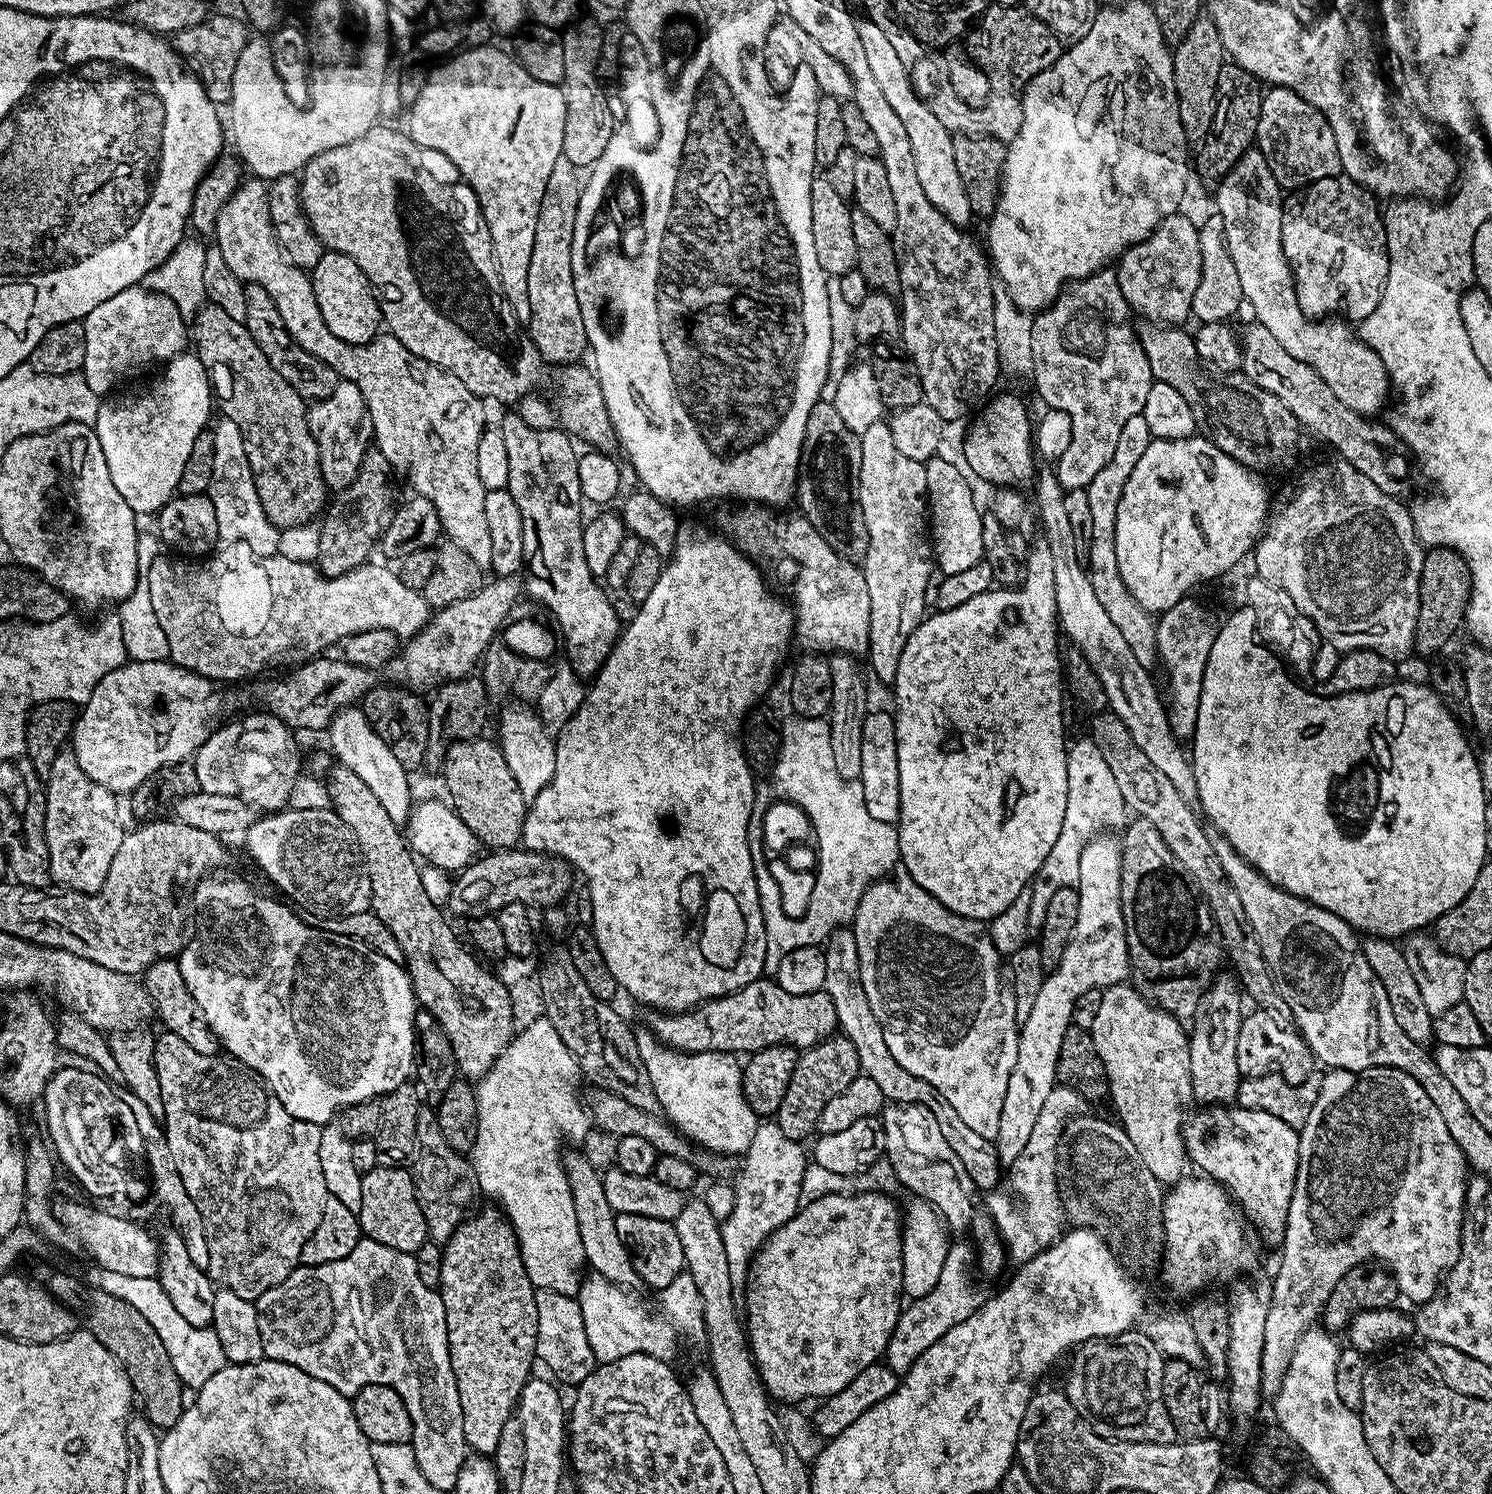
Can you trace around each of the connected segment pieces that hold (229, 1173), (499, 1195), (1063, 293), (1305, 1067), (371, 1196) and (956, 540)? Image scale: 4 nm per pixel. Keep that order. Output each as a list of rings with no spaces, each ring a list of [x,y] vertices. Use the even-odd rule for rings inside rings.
[[[161,1033],[156,1036],[154,1062],[162,1086],[164,1137],[170,1142],[174,1166],[182,1174],[182,1186],[202,1214],[206,1250],[210,1250],[206,1273],[221,1289],[255,1302],[298,1267],[302,1246],[322,1222],[329,1195],[318,1159],[321,1125],[289,1114],[268,1085],[241,1060],[224,1054],[198,1054],[178,1034]]]
[[[546,1018],[540,1020],[532,1020],[528,1024],[528,1029],[524,1033],[517,1035],[508,1043],[506,1050],[494,1062],[494,1066],[490,1066],[490,1070],[485,1076],[481,1076],[476,1088],[476,1097],[478,1098],[478,1138],[474,1142],[470,1159],[472,1169],[476,1175],[476,1186],[481,1193],[484,1192],[489,1196],[489,1201],[495,1202],[502,1209],[505,1216],[512,1223],[512,1229],[516,1235],[516,1241],[520,1247],[522,1254],[522,1262],[526,1266],[526,1274],[530,1278],[533,1288],[545,1288],[548,1291],[556,1291],[558,1294],[579,1297],[580,1281],[586,1275],[586,1261],[584,1251],[582,1250],[582,1234],[578,1234],[578,1214],[574,1214],[574,1198],[570,1194],[570,1182],[564,1173],[564,1161],[562,1159],[562,1147],[560,1142],[564,1139],[580,1140],[587,1134],[590,1129],[590,1112],[580,1101],[580,1092],[576,1089],[576,1084],[572,1079],[578,1076],[576,1059],[568,1055],[564,1051],[560,1039],[558,1038],[558,1030],[554,1030],[554,1026]]]
[[[1112,270],[1094,272],[1085,280],[1073,280],[1060,289],[1060,296],[1050,307],[1035,313],[1031,379],[1036,379],[1036,392],[1045,400],[1045,405],[1070,414],[1072,423],[1070,446],[1064,448],[1062,458],[1054,464],[1058,482],[1065,490],[1087,488],[1090,482],[1094,482],[1094,474],[1098,474],[1098,470],[1110,462],[1114,446],[1118,446],[1122,426],[1126,426],[1130,418],[1141,415],[1146,406],[1146,394],[1150,394],[1154,381],[1137,329],[1132,329],[1132,319],[1134,313],[1128,307]]]
[[[1252,1010],[1243,1017],[1238,1030],[1238,1070],[1241,1077],[1275,1074],[1286,1082],[1300,1084],[1313,1075],[1314,1057],[1308,1043],[1295,1027],[1287,1028],[1275,1020],[1268,1010]]]
[[[376,1168],[361,1175],[362,1206],[358,1213],[360,1231],[382,1246],[390,1246],[399,1252],[415,1253],[428,1240],[426,1218],[416,1197],[416,1184],[407,1168]]]
[[[935,455],[924,464],[926,486],[928,487],[928,510],[930,513],[930,539],[934,553],[935,567],[941,568],[946,576],[962,574],[970,566],[984,559],[982,546],[982,508],[976,505],[973,485],[958,472]]]

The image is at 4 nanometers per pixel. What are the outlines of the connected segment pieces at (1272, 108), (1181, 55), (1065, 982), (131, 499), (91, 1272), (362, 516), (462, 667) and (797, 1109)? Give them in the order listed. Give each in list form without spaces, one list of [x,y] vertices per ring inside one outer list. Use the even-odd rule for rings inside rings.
[[[1274,86],[1263,95],[1255,141],[1283,191],[1296,192],[1314,181],[1341,173],[1337,139],[1329,120],[1313,104],[1288,88]]]
[[[1196,19],[1190,26],[1186,38],[1182,38],[1182,42],[1175,45],[1172,54],[1174,90],[1178,100],[1178,118],[1182,120],[1182,130],[1189,145],[1199,145],[1210,130],[1210,122],[1214,122],[1218,70],[1222,70],[1225,63],[1226,53],[1218,38],[1215,23],[1211,19]]]
[[[1097,834],[1082,852],[1078,922],[1074,925],[1074,934],[1066,946],[1066,954],[1062,954],[1062,962],[1045,975],[1042,990],[1038,990],[1038,998],[1034,998],[1034,1007],[1030,1009],[1030,1018],[1020,1025],[1018,1058],[1014,1070],[1010,1070],[1006,1098],[1002,1101],[1002,1118],[994,1141],[1001,1165],[1011,1166],[1025,1149],[1046,1098],[1058,1084],[1058,1050],[1062,1050],[1062,1038],[1066,1038],[1068,1029],[1073,1027],[1072,1015],[1078,998],[1086,994],[1086,990],[1103,990],[1129,979],[1128,943],[1122,918],[1120,850],[1120,841],[1115,835]]]
[[[175,356],[163,365],[162,371],[164,373],[141,392],[124,392],[121,396],[112,394],[101,399],[94,425],[98,442],[102,446],[102,454],[106,454],[106,466],[110,466],[110,478],[114,487],[118,489],[118,494],[122,494],[122,498],[126,498],[126,506],[130,506],[130,510],[138,514],[159,513],[160,509],[177,495],[182,469],[186,467],[186,458],[190,458],[194,438],[198,438],[198,434],[209,427],[208,415],[211,414],[212,408],[214,412],[212,382],[199,356]]]
[[[97,1264],[91,1267],[82,1275],[83,1283],[93,1291],[104,1292],[116,1298],[122,1298],[129,1302],[158,1333],[166,1354],[170,1356],[170,1362],[177,1371],[179,1380],[191,1391],[197,1392],[202,1386],[218,1374],[227,1364],[225,1351],[218,1339],[216,1329],[192,1326],[172,1305],[168,1294],[164,1292],[161,1282],[157,1277],[124,1275],[115,1273],[114,1270],[106,1270]]]
[[[369,450],[362,458],[358,478],[346,486],[346,490],[335,493],[327,501],[319,521],[320,541],[318,558],[314,562],[324,576],[344,576],[350,570],[369,563],[368,556],[378,544],[378,537],[384,531],[386,517],[392,504],[392,480],[388,477],[390,465],[381,452]]]
[[[496,576],[485,582],[477,592],[470,594],[470,598],[462,598],[462,602],[454,602],[439,609],[429,619],[428,625],[411,637],[392,660],[390,669],[396,679],[393,681],[413,690],[432,690],[449,680],[461,680],[469,675],[475,669],[472,667],[475,664],[477,667],[483,661],[488,645],[497,639],[505,618],[514,611],[521,599],[522,584],[518,581],[511,576]]]
[[[833,1034],[812,1048],[803,1049],[796,1057],[790,1086],[786,1086],[786,1098],[782,1098],[782,1106],[776,1111],[774,1123],[780,1127],[782,1134],[786,1134],[786,1138],[807,1141],[807,1136],[817,1131],[826,1104],[846,1090],[859,1075],[858,1050],[846,1035]]]

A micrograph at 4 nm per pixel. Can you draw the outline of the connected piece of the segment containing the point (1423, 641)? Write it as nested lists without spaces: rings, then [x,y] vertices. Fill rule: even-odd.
[[[1428,548],[1422,562],[1418,626],[1414,634],[1415,655],[1435,657],[1452,640],[1452,635],[1464,624],[1472,579],[1468,563],[1452,548]]]

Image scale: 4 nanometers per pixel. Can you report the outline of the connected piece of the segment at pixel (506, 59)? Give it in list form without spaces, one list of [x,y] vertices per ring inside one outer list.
[[[485,46],[475,48],[461,56],[455,56],[452,60],[445,60],[439,66],[433,67],[428,72],[428,80],[422,86],[416,101],[410,105],[412,112],[408,116],[406,131],[412,137],[417,149],[429,148],[432,152],[441,152],[454,167],[460,171],[459,179],[469,184],[480,203],[480,209],[484,215],[486,226],[490,230],[492,239],[492,255],[496,257],[496,268],[500,271],[500,285],[510,302],[512,309],[516,311],[516,318],[521,322],[527,322],[530,318],[530,302],[528,301],[528,279],[530,278],[530,254],[534,254],[534,230],[538,230],[538,210],[542,206],[542,194],[546,194],[546,182],[550,179],[550,173],[554,171],[554,162],[558,162],[561,156],[563,131],[566,123],[566,98],[561,85],[550,82],[538,82],[538,78],[531,76],[515,55],[507,56],[500,48]]]

